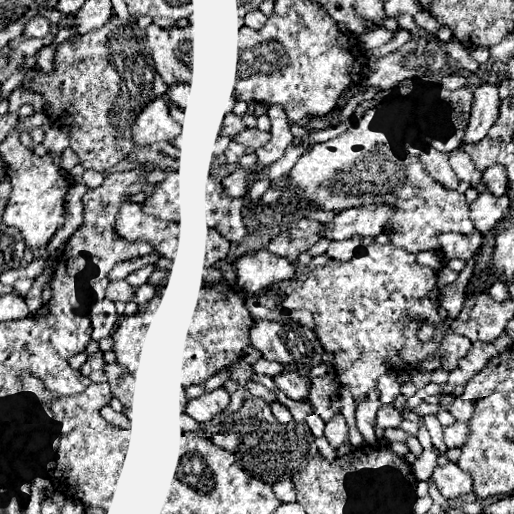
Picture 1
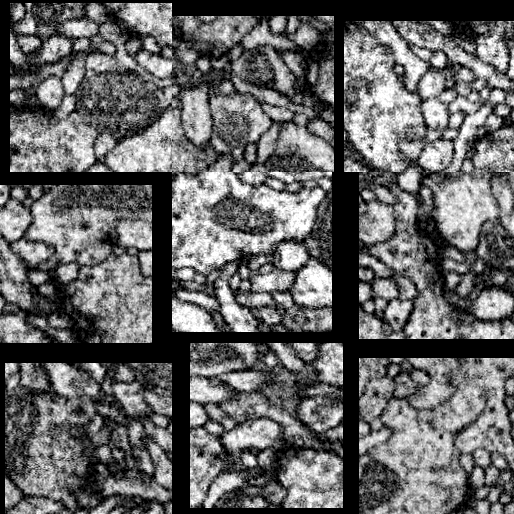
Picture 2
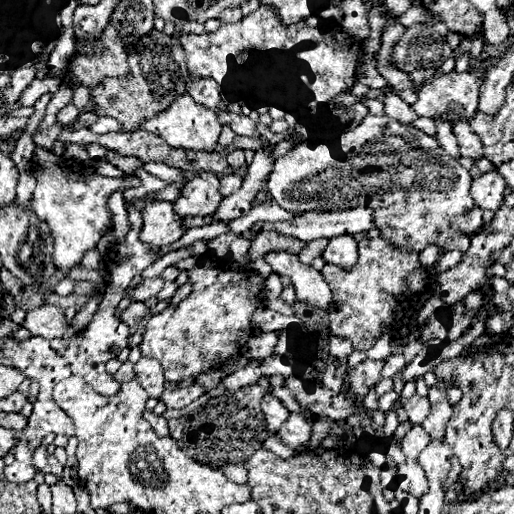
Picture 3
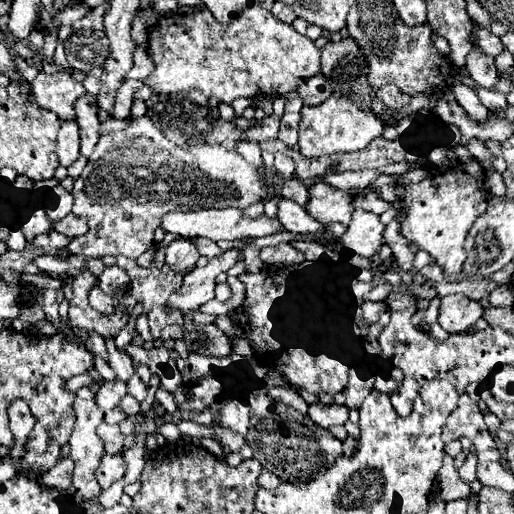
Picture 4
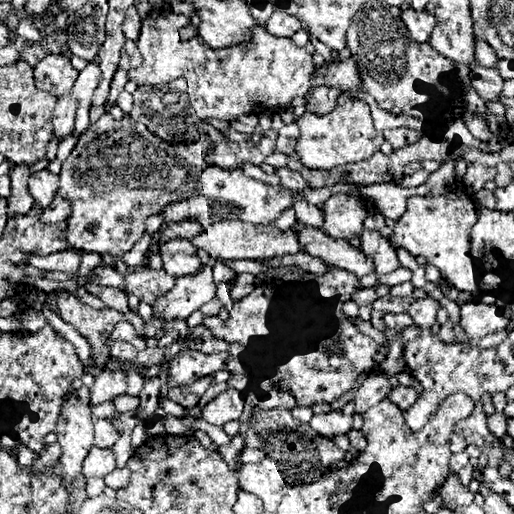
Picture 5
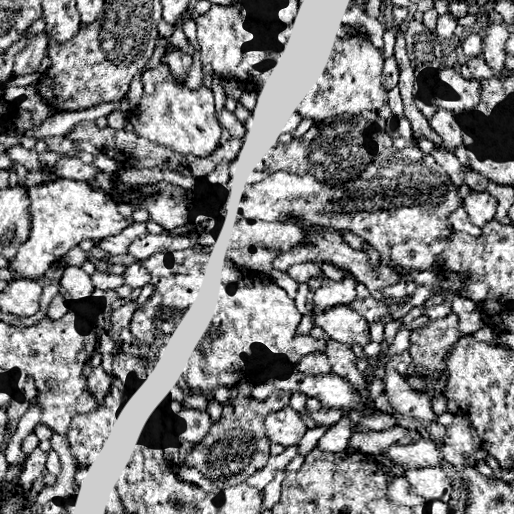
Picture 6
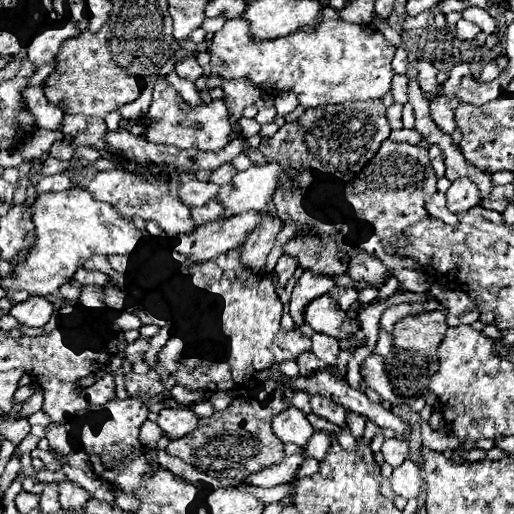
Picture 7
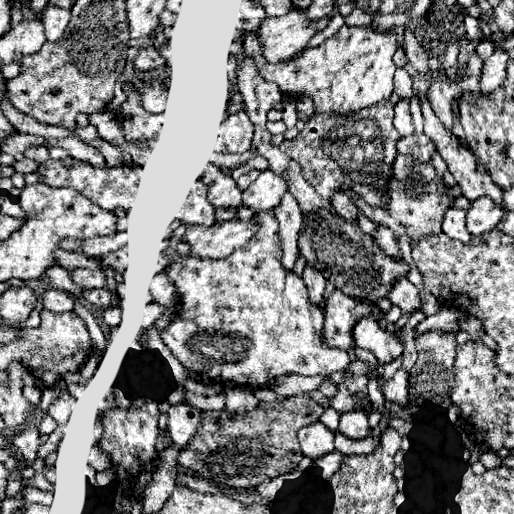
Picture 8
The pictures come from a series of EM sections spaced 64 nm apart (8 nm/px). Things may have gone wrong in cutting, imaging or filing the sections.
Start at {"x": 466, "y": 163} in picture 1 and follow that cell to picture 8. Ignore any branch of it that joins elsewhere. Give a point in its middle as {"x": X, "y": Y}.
{"x": 441, "y": 94}

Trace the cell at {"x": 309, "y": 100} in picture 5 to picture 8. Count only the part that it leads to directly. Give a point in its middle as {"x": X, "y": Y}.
{"x": 148, "y": 59}

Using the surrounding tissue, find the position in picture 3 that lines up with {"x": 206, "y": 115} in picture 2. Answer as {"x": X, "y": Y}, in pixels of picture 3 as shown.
{"x": 482, "y": 95}

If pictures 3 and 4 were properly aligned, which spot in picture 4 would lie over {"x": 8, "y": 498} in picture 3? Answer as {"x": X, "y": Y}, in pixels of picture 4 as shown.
{"x": 512, "y": 508}

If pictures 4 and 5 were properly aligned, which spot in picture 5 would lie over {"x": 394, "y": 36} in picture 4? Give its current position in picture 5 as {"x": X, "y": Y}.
{"x": 399, "y": 52}

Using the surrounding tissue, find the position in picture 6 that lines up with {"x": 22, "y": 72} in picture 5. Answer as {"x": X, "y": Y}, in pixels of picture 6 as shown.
{"x": 485, "y": 91}

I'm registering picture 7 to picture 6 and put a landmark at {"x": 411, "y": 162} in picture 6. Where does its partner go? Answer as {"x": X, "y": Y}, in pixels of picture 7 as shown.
{"x": 405, "y": 152}

